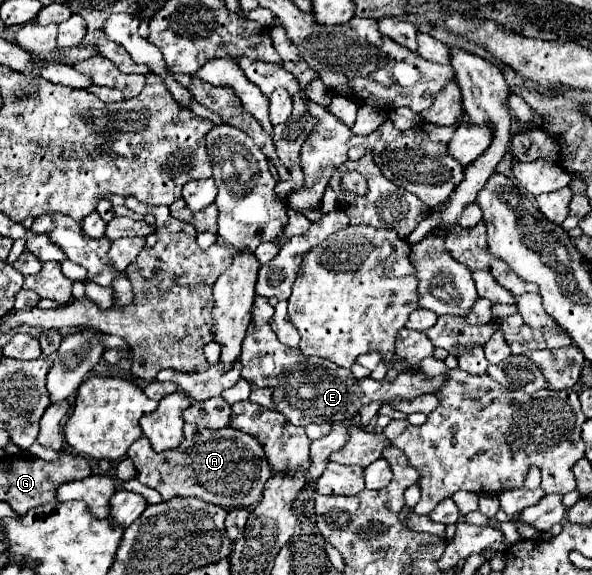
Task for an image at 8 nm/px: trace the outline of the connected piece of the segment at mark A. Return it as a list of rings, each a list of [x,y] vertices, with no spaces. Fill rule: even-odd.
[[[185,425],[185,435],[179,449],[157,453],[149,445],[147,437],[137,439],[127,457],[137,467],[137,479],[153,489],[157,489],[163,499],[173,497],[197,497],[207,503],[221,505],[223,509],[249,507],[261,499],[265,481],[271,477],[271,467],[263,445],[249,433],[237,429],[199,429],[195,425]]]

